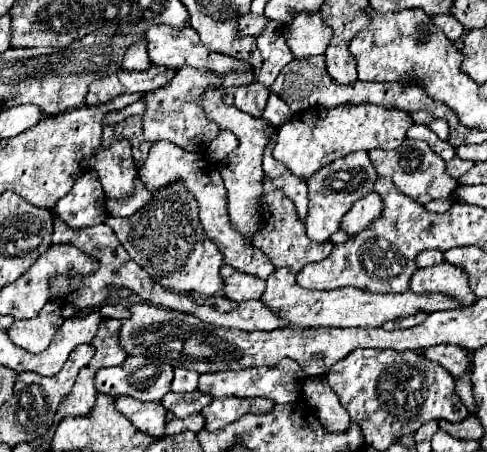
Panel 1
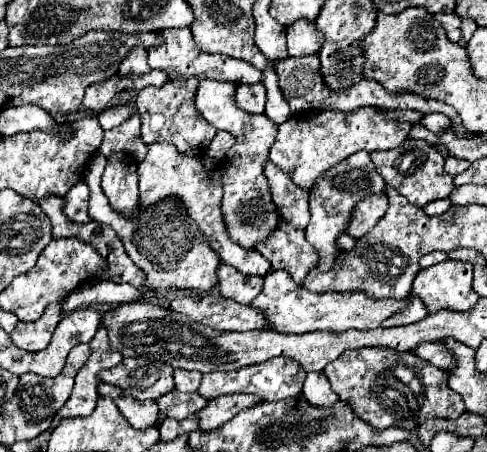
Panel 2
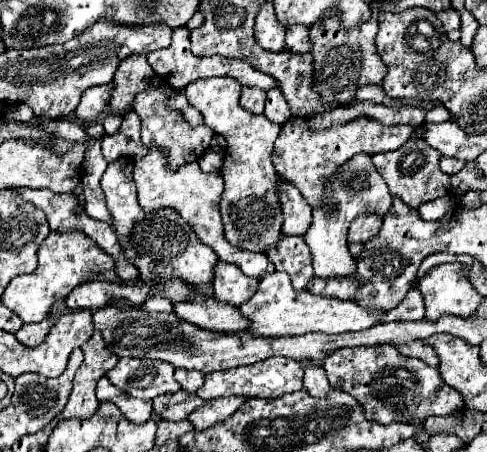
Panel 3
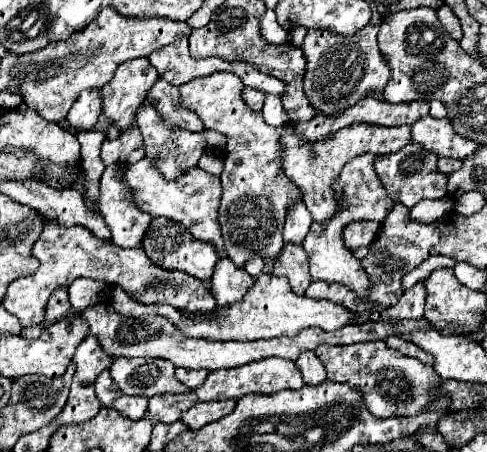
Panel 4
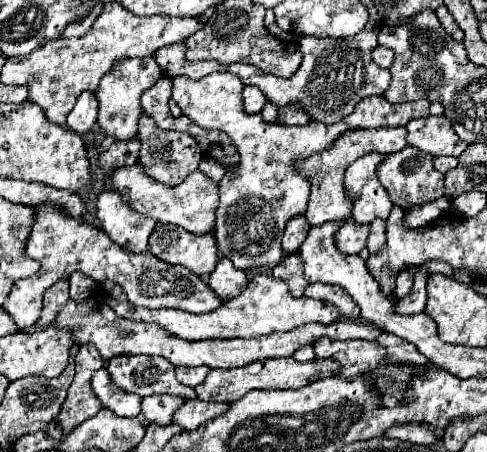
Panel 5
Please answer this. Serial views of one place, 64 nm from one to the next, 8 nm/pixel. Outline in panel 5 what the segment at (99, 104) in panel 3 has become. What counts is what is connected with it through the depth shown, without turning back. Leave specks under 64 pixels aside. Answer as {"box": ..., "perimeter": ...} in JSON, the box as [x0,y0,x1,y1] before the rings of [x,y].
{"box":[66,92,98,134],"perimeter":[[[82,92],[66,118],[66,126],[78,134],[86,134],[94,128],[98,118],[98,100],[92,92]]]}

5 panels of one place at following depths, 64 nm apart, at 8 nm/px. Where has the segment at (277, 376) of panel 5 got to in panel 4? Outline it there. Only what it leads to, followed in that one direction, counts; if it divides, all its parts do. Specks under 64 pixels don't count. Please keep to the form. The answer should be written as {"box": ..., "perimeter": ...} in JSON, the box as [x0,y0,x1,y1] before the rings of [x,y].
{"box":[196,358,304,402],"perimeter":[[[268,358],[268,360],[258,360],[240,368],[230,368],[224,372],[210,372],[204,384],[196,390],[202,402],[208,400],[240,400],[246,394],[276,394],[280,390],[298,390],[304,386],[304,380],[300,376],[300,370],[292,360],[286,358]]]}

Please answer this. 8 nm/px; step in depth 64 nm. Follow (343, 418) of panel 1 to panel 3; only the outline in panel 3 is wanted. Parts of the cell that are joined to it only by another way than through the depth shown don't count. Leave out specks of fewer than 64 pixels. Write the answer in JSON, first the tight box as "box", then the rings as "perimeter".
{"box":[302,364,330,398],"perimeter":[[[302,364],[304,368],[304,390],[312,398],[326,398],[330,394],[330,384],[324,368],[312,368],[312,364]]]}

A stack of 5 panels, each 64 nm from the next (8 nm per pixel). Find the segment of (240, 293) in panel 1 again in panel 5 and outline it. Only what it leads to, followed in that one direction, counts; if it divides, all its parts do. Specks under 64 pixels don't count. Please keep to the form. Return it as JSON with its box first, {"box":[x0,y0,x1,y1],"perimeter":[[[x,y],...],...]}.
{"box":[208,258,248,302],"perimeter":[[[220,258],[218,266],[210,274],[208,286],[216,292],[216,296],[220,296],[222,302],[224,300],[228,302],[228,300],[236,298],[248,286],[248,274],[244,270],[234,268],[234,264],[230,260]]]}

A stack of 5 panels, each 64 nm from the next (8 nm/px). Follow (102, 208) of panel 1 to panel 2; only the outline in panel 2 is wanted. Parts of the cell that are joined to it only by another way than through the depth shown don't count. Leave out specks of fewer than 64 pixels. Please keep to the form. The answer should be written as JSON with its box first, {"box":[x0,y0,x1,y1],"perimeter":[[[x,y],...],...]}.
{"box":[64,180,90,224],"perimeter":[[[80,180],[66,196],[64,196],[64,216],[76,224],[86,224],[90,222],[88,214],[88,200],[90,200],[90,190],[84,180]]]}

